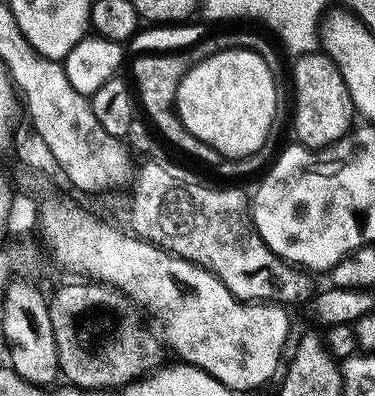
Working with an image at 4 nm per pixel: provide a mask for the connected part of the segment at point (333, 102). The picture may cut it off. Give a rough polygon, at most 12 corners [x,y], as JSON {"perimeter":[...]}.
{"perimeter":[[319,50],[291,64],[295,142],[353,130],[350,89]]}

